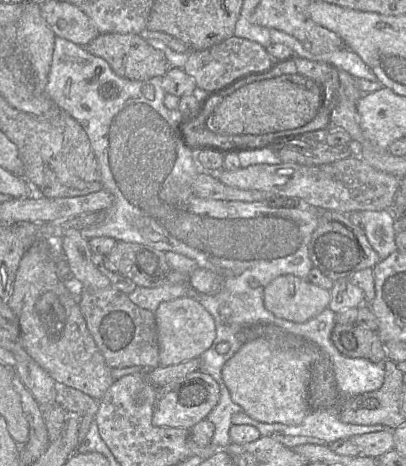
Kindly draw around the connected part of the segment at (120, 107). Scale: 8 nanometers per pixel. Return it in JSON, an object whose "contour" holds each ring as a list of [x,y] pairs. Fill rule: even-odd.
{"contour":[[[56,36],[45,94],[58,107],[69,113],[86,131],[99,164],[102,187],[114,197],[112,206],[105,209],[105,219],[99,224],[81,229],[81,235],[87,240],[96,236],[108,236],[117,241],[139,243],[166,252],[180,253],[194,259],[198,267],[218,274],[223,280],[222,289],[218,293],[197,296],[199,303],[212,315],[216,327],[213,344],[199,357],[199,370],[209,374],[220,389],[220,399],[206,418],[215,426],[211,444],[226,448],[231,443],[232,416],[242,411],[241,407],[231,399],[222,377],[222,369],[246,343],[246,327],[250,325],[271,323],[287,332],[302,336],[318,346],[332,361],[337,388],[343,397],[376,391],[382,386],[385,374],[383,363],[373,363],[364,358],[350,358],[338,351],[331,340],[331,333],[336,324],[335,312],[329,307],[306,322],[295,323],[276,317],[264,306],[264,288],[275,278],[290,274],[308,279],[309,272],[314,267],[309,257],[308,246],[324,210],[301,200],[297,207],[276,208],[262,201],[215,200],[195,195],[193,181],[202,169],[195,157],[198,152],[192,150],[187,143],[186,123],[164,104],[166,91],[162,87],[162,77],[147,80],[120,77],[104,59],[89,53],[85,46],[79,46]],[[221,304],[227,304],[232,310],[227,322],[223,322],[220,318],[218,309]],[[220,342],[229,344],[229,350],[224,354],[217,351]]]}

